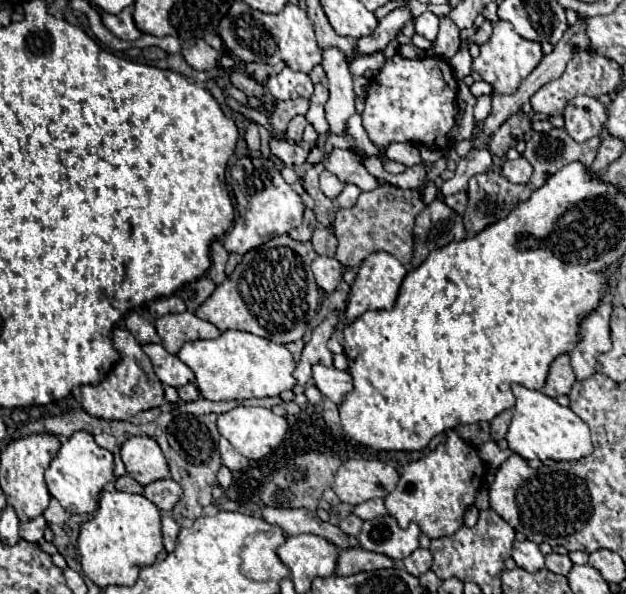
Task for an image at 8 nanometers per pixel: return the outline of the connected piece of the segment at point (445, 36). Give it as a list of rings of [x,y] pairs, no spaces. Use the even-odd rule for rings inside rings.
[[[440,18],[438,37],[433,42],[432,49],[427,50],[428,56],[445,59],[452,58],[462,45],[460,28],[449,18]]]

